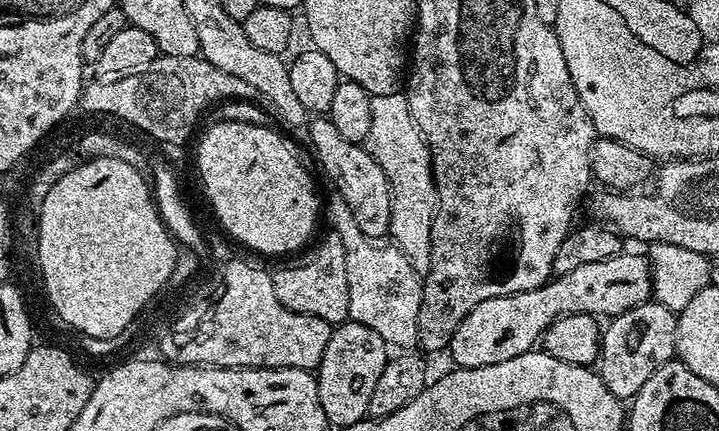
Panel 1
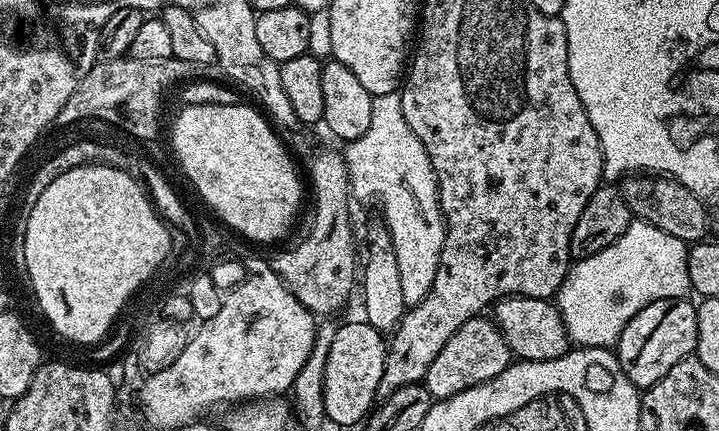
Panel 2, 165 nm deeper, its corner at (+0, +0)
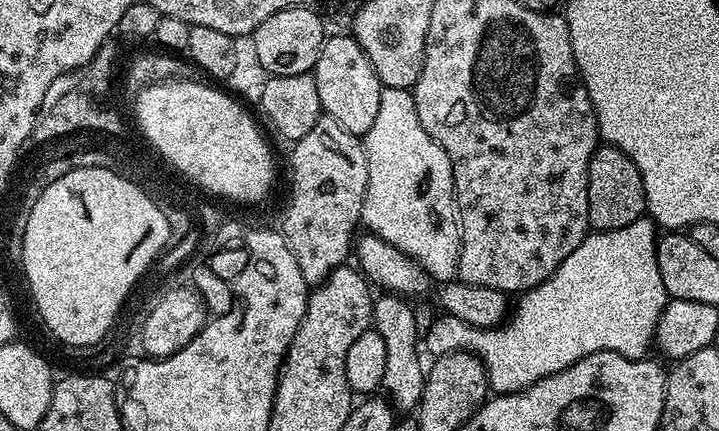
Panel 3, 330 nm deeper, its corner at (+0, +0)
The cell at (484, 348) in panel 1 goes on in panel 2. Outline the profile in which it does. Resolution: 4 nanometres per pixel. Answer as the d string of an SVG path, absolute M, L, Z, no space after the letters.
M481 314L462 322L454 334L450 334L450 342L438 350L438 358L434 358L430 370L426 370L422 384L428 389L433 401L445 400L454 394L462 394L462 390L478 386L506 370L513 363L514 357L506 338L500 333L495 319Z

